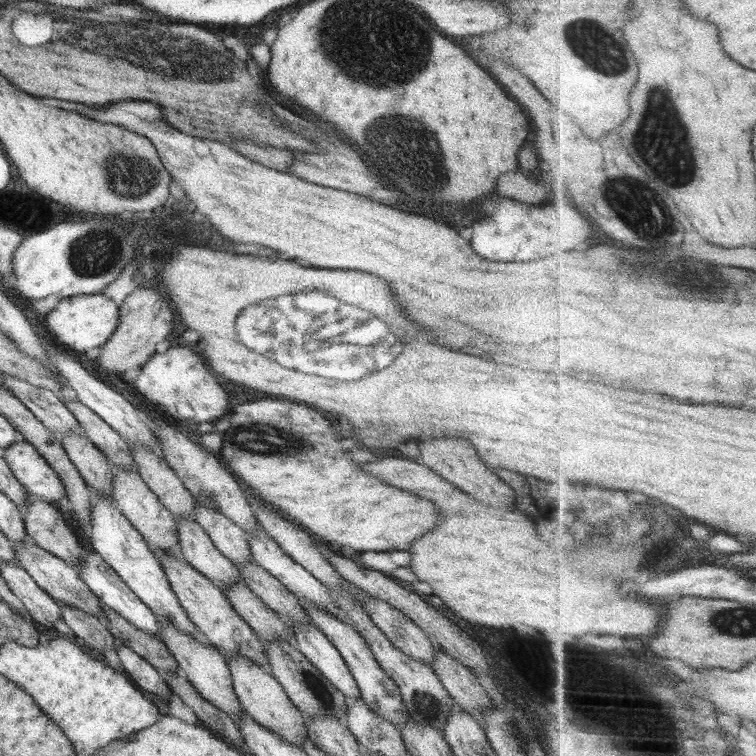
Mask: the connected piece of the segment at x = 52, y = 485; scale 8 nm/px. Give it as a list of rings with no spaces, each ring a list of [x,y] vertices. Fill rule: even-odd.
[[[28,441],[14,442],[5,449],[2,457],[28,493],[53,504],[66,497],[64,483],[56,471]]]

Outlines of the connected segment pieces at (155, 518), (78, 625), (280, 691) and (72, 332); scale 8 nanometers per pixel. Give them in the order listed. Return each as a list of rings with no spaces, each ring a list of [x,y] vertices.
[[[115,467],[112,470],[112,493],[113,502],[120,512],[128,518],[128,521],[142,534],[144,541],[148,544],[151,551],[169,552],[178,554],[177,548],[177,522],[174,516],[160,502],[156,494],[148,488],[142,477],[135,469],[124,469]]]
[[[60,603],[60,612],[64,622],[72,629],[75,636],[82,644],[88,644],[90,649],[95,650],[101,654],[104,654],[104,649],[115,650],[115,636],[105,627],[104,620],[94,617],[82,610],[78,610],[66,603]]]
[[[244,656],[227,660],[233,680],[233,689],[242,709],[262,727],[278,735],[280,739],[301,745],[308,736],[308,728],[300,709],[289,699],[283,686],[262,665],[251,662]]]
[[[81,294],[76,297],[66,297],[46,314],[46,328],[52,332],[58,342],[70,350],[86,352],[98,346],[104,346],[108,338],[116,332],[120,325],[120,305],[105,295]]]

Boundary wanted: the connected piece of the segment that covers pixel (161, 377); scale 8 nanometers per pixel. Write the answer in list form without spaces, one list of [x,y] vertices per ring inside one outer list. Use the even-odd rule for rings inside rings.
[[[176,346],[166,353],[155,353],[144,364],[132,392],[140,392],[154,410],[162,410],[182,422],[216,422],[230,414],[230,394],[202,360],[200,352],[190,346]]]

